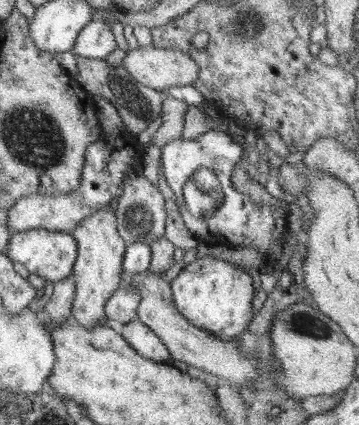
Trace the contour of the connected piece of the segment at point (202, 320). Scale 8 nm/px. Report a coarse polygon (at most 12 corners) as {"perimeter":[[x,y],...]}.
{"perimeter":[[196,258],[171,281],[175,307],[224,341],[253,317],[253,276]]}

